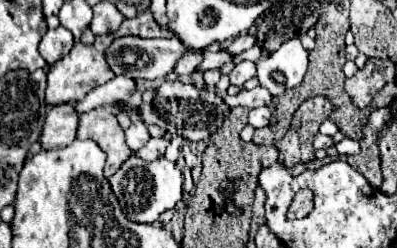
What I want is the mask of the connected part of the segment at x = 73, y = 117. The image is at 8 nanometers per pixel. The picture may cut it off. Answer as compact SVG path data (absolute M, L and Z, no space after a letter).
M66 102L52 106L46 114L44 130L42 130L42 148L58 148L68 146L76 140L80 114L76 112L76 106Z

